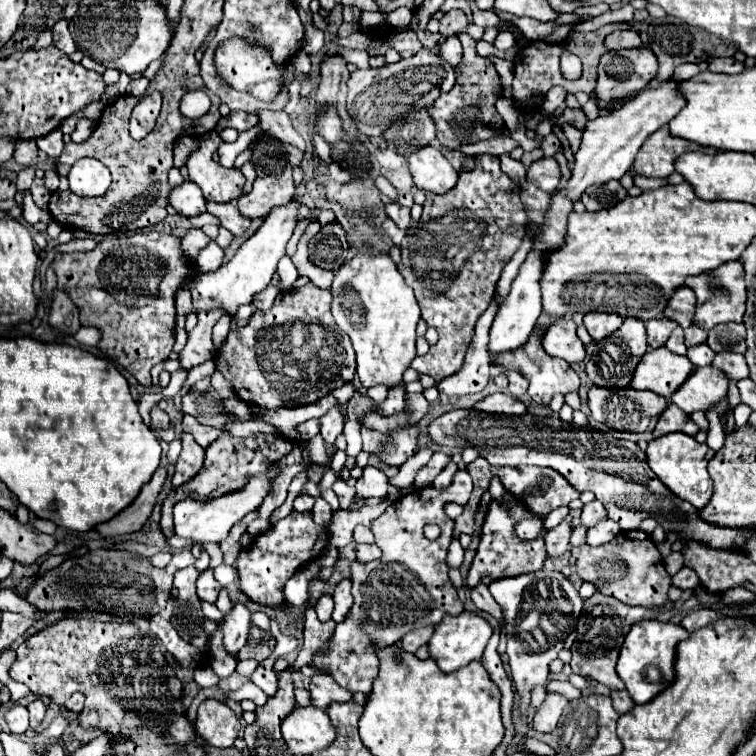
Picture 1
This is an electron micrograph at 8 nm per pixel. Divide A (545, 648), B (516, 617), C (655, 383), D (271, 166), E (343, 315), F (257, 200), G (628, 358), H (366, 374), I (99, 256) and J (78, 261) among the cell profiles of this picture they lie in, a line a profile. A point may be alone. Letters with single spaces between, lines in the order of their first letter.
A B
C
D F
E H
G
I J

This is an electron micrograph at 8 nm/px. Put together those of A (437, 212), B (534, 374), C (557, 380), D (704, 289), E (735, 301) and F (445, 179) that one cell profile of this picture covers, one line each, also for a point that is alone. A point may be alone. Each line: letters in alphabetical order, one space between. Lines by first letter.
A
B C
D E
F

